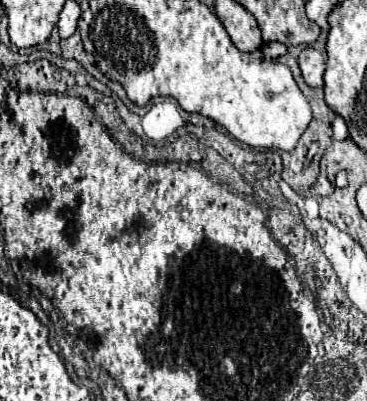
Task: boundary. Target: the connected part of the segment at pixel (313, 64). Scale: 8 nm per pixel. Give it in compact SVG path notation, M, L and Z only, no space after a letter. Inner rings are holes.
M305 48L299 54L299 66L303 72L303 78L309 86L323 86L323 72L325 72L325 58L315 48Z

